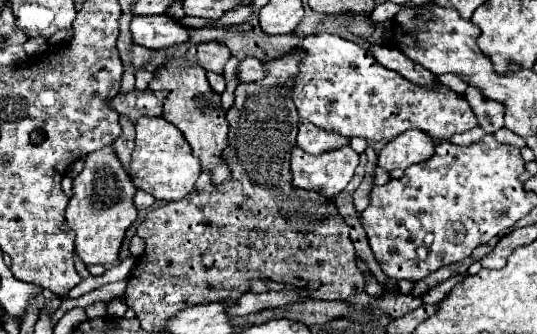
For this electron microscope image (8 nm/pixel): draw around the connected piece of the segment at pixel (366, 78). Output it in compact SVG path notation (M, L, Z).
M324 32L324 34L306 36L300 44L306 56L302 64L298 64L298 76L294 76L292 100L296 104L298 116L310 120L318 128L334 130L348 138L360 136L360 138L366 138L368 142L380 142L380 140L388 142L398 134L416 128L426 132L434 142L442 142L442 140L450 140L458 132L478 126L478 120L464 96L452 92L448 86L442 86L442 84L438 86L438 90L416 86L410 80L404 80L398 72L378 64L378 60L374 58L368 60L364 48L360 48L360 44L348 38L340 38L338 34Z

